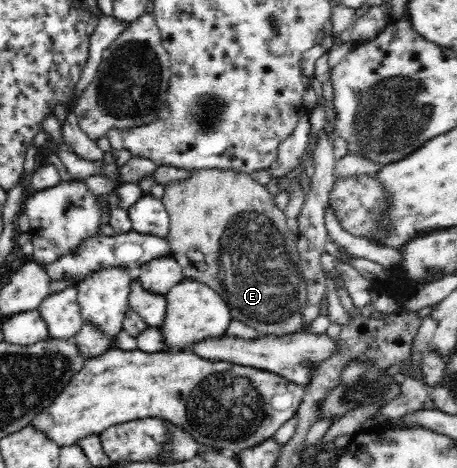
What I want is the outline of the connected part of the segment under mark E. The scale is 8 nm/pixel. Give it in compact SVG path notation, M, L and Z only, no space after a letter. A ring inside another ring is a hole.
M195 169L190 171L191 175L180 181L174 181L165 185L165 191L161 201L165 204L167 213L169 214L169 233L166 236L169 242L172 255L180 263L183 268L183 275L185 279L198 281L202 284L208 285L210 288L224 298L224 302L230 308L230 314L236 320L242 320L248 326L263 332L263 334L282 336L285 334L292 334L302 329L302 310L306 304L307 291L304 275L301 273L299 253L297 252L297 236L290 233L288 225L286 224L285 214L282 210L274 204L274 199L270 192L264 185L258 183L249 176L249 173L237 173L233 170L220 170L220 169ZM190 250L199 250L204 254L207 269L205 271L198 271L188 259L187 255Z

